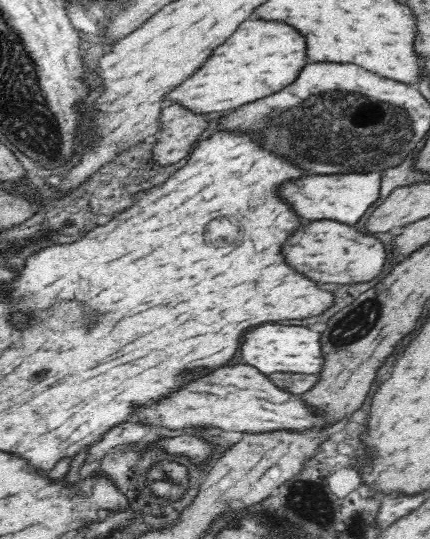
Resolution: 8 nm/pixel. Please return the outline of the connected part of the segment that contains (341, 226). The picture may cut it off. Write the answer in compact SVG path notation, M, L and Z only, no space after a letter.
M329 219L303 225L297 233L293 233L283 251L287 263L309 279L341 285L367 283L375 279L383 271L387 261L387 249L377 237L367 237L355 227L349 227L345 223L331 223Z

